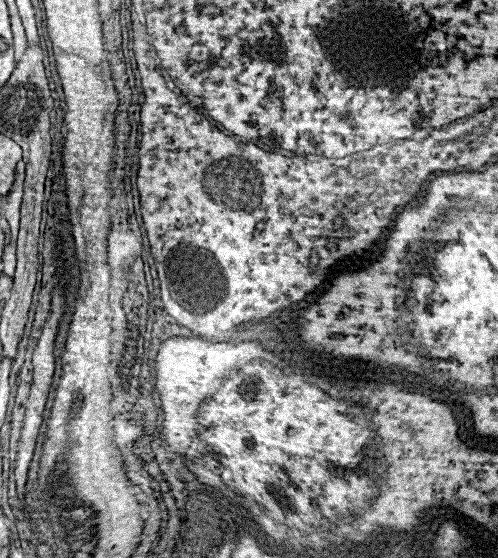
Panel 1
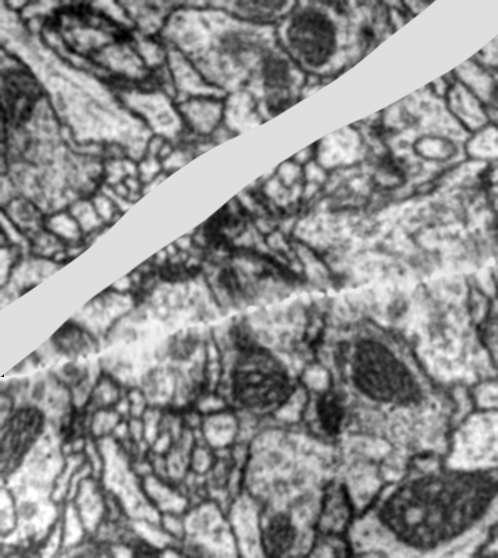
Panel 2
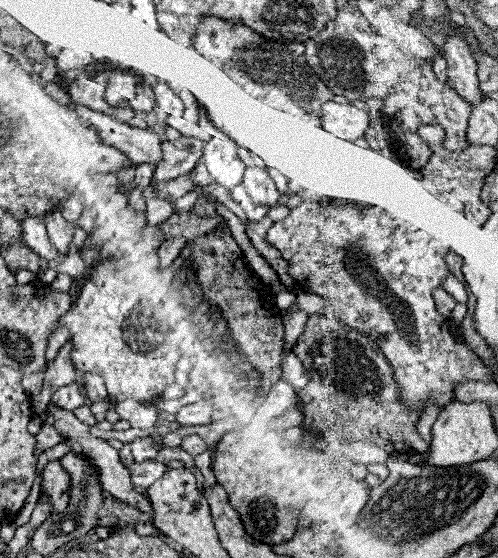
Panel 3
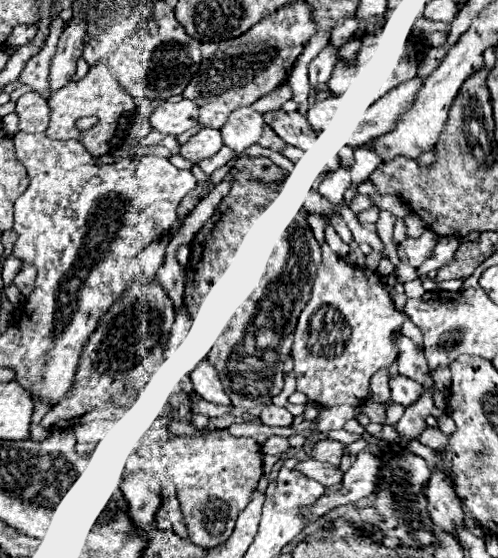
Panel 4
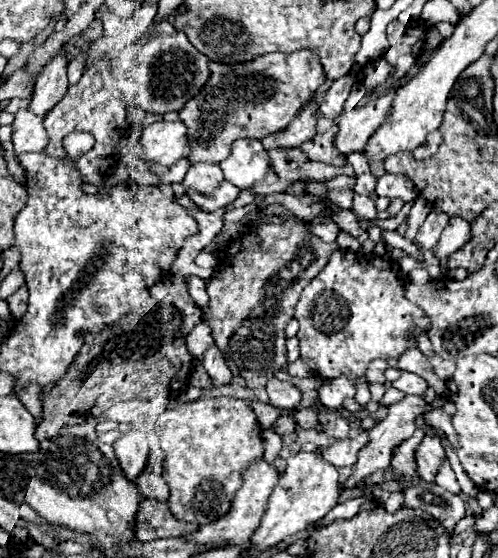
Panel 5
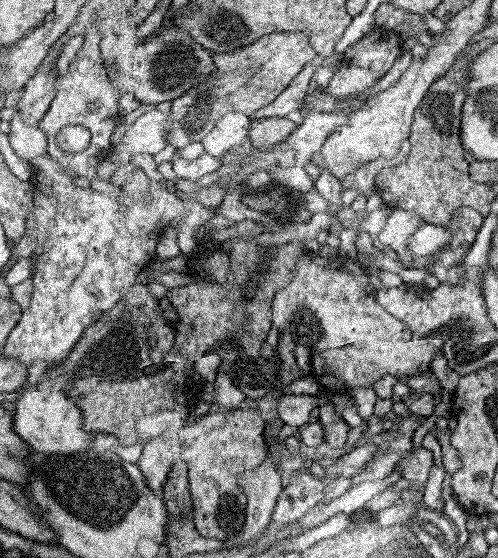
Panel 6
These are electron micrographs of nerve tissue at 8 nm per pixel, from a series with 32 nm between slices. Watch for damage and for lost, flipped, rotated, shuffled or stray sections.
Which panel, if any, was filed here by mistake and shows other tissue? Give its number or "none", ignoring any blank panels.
1

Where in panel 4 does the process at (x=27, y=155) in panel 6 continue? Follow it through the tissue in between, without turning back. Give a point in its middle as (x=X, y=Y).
(x=34, y=112)

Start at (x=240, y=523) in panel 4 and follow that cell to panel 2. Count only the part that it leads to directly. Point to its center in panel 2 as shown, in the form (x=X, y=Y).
(x=244, y=515)

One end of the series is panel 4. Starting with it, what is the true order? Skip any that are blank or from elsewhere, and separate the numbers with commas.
4, 3, 5, 2, 6

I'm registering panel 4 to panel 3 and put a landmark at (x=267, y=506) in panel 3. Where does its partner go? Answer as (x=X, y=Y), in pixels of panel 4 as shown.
(x=214, y=510)

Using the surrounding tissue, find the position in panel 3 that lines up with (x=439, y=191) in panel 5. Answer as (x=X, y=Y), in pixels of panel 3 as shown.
(x=49, y=193)

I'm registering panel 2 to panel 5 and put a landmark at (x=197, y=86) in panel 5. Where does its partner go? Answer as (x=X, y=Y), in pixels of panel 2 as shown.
(x=292, y=45)

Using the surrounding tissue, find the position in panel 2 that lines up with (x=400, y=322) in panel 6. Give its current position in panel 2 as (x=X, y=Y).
(x=113, y=324)

